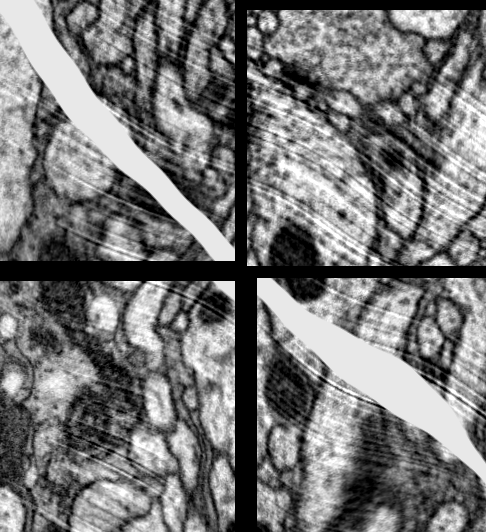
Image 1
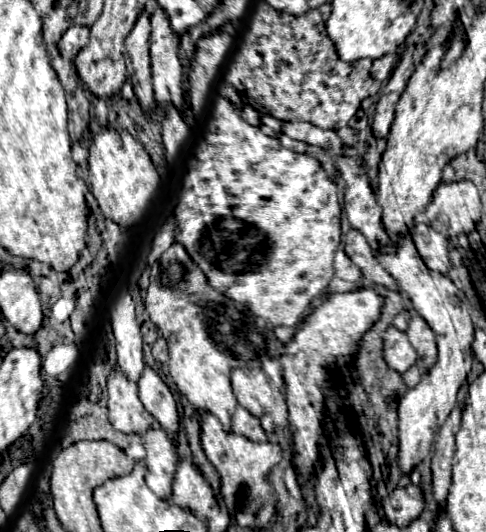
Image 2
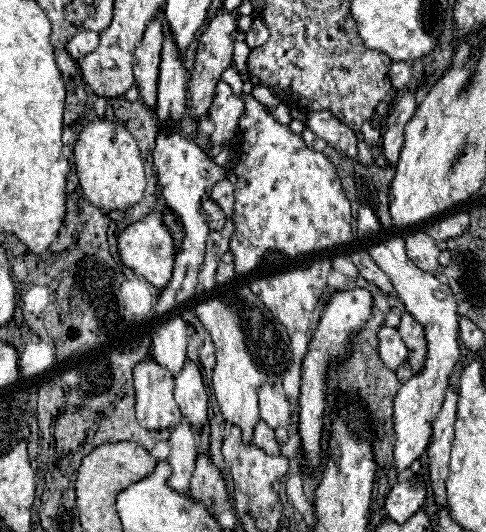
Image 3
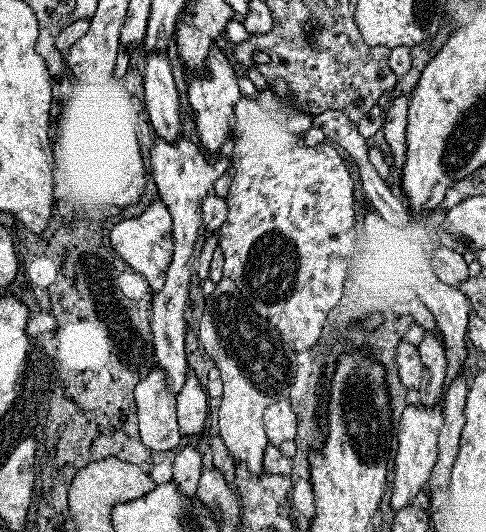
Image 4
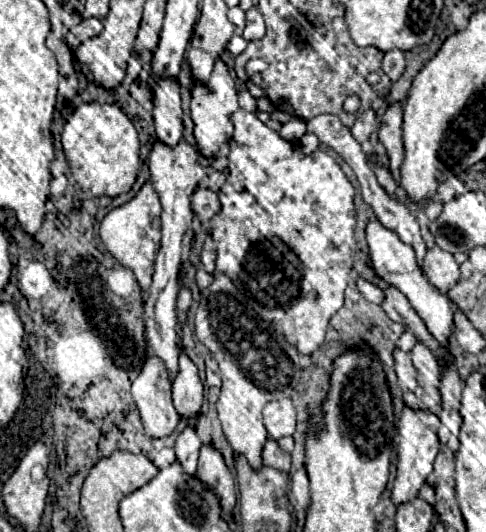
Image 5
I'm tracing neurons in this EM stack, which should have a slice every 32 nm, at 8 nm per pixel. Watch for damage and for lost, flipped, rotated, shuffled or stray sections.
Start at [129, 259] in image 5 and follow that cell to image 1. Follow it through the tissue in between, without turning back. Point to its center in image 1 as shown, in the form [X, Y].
[121, 245]

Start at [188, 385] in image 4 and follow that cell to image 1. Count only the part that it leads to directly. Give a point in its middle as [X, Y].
[185, 446]

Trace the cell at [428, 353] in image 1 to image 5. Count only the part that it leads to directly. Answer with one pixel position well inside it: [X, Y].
[407, 376]

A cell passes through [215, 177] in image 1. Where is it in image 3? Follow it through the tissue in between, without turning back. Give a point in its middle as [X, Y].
[215, 218]

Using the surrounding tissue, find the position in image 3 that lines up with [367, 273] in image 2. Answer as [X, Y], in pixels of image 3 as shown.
[360, 266]

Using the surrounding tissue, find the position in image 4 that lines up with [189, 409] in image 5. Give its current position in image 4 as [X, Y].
[191, 421]

